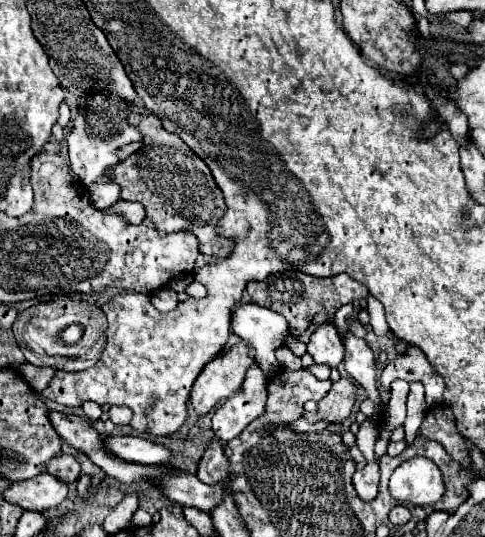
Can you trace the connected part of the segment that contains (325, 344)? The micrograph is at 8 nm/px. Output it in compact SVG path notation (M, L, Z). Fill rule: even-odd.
M328 322L320 324L312 332L306 346L308 346L308 354L314 358L316 364L328 364L330 368L336 368L344 358L342 340L340 340L336 328Z

